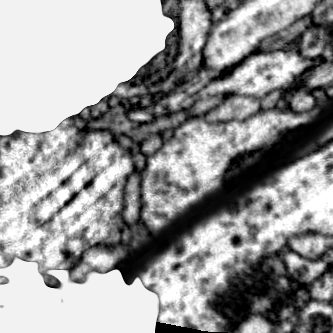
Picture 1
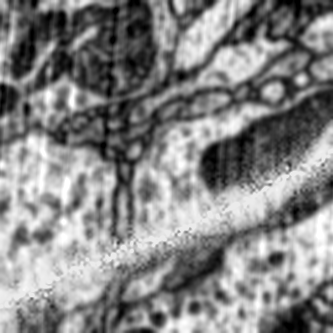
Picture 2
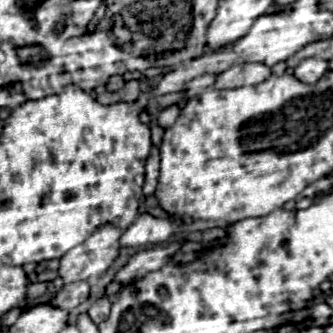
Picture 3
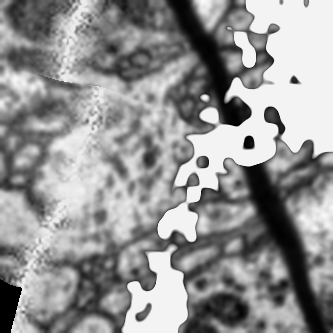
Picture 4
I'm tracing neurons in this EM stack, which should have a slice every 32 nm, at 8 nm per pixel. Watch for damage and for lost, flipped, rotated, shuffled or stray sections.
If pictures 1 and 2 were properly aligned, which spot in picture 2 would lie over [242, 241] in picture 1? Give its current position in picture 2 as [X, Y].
[271, 297]

